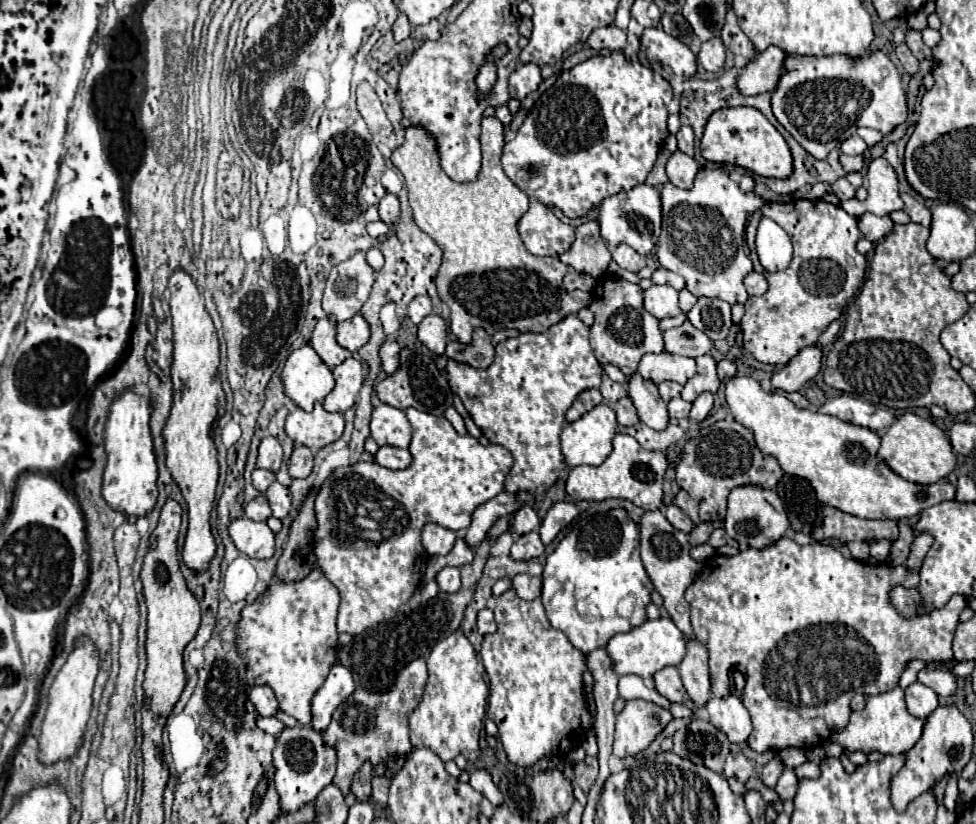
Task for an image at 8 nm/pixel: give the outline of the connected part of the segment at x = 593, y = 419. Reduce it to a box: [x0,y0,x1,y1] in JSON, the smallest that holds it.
[562,405,616,467]

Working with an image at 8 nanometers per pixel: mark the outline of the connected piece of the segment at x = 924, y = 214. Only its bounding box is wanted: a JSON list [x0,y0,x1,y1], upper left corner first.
[900,193,930,227]

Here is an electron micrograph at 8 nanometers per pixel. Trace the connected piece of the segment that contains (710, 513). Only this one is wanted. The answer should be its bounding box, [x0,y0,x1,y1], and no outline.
[676,417,782,521]

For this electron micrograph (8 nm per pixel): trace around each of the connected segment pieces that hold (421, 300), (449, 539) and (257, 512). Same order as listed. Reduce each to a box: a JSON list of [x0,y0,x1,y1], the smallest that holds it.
[[408,295,432,325],[422,525,456,555],[244,495,272,521]]

